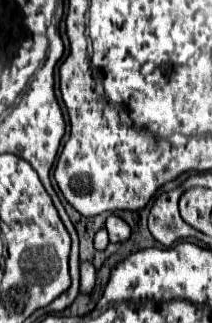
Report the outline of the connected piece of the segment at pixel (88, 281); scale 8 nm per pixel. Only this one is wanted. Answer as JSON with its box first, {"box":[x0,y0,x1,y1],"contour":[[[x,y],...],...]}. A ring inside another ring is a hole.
{"box":[79,263,95,295],"contour":[[[81,263],[81,287],[79,291],[89,295],[93,291],[93,285],[95,285],[95,269],[91,263]]]}

